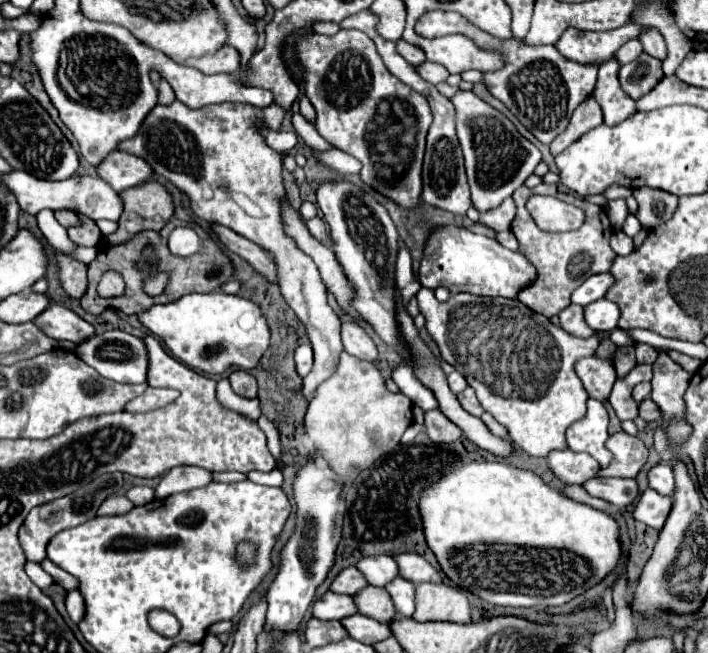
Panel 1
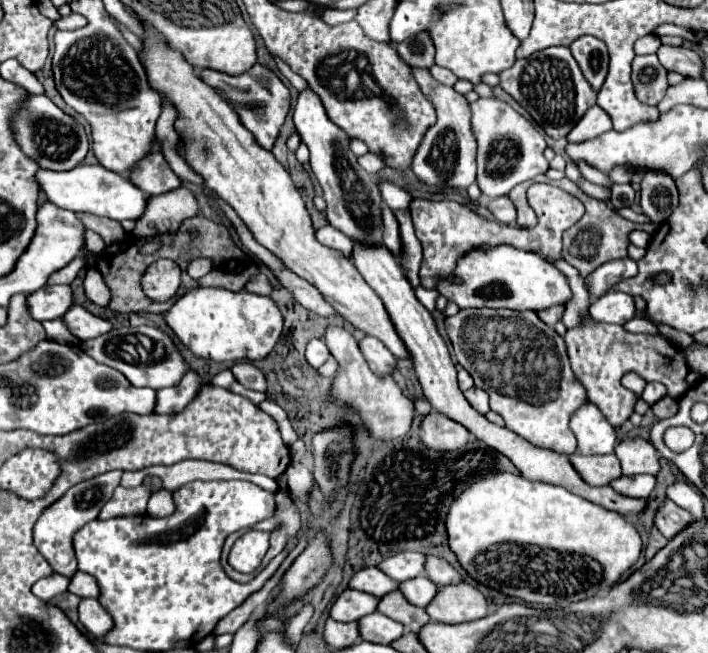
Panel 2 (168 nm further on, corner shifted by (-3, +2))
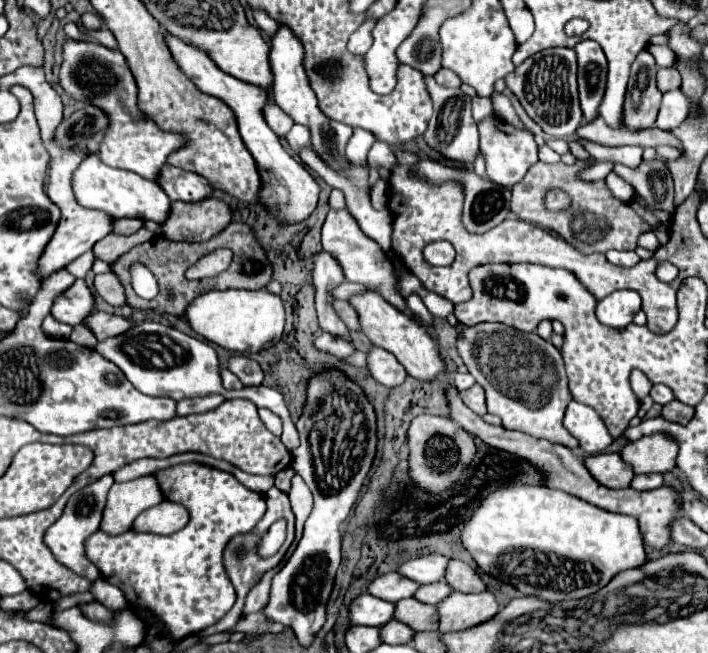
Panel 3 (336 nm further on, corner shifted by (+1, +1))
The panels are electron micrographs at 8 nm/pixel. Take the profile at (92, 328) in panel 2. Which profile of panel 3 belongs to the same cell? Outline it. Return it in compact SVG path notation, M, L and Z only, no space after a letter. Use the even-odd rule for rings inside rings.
M92 312L92 316L84 320L84 326L90 328L98 340L106 340L110 336L118 336L126 332L132 324L130 320L120 318L120 316L112 316L106 312Z

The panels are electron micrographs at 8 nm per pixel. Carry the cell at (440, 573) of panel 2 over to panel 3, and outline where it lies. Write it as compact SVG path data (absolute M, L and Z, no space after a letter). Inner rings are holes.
M450 560L450 564L446 566L444 580L446 584L450 584L452 590L458 590L458 592L484 592L486 590L478 574L460 560Z

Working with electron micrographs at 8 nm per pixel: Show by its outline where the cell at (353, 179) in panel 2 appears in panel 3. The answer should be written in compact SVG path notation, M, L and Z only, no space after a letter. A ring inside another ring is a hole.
M280 26L278 34L272 38L270 66L272 66L272 74L274 74L274 100L292 118L294 124L302 124L310 130L310 134L312 134L310 146L318 152L318 156L322 156L322 160L326 160L326 164L330 168L346 168L348 160L346 160L344 150L346 150L346 144L354 130L346 124L328 120L322 114L322 110L316 104L316 94L310 88L310 82L302 68L302 44L290 34L292 32L286 26Z

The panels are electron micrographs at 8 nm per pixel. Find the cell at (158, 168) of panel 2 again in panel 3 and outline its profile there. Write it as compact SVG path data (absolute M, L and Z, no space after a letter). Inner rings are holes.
M170 164L162 168L162 176L158 176L158 184L162 184L162 190L172 200L182 200L182 202L196 202L212 194L210 184L202 176L174 168Z

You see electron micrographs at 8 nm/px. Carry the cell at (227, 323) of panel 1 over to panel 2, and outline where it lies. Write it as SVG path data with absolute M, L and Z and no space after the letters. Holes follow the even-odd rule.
M196 287L188 291L164 317L194 355L214 361L258 361L266 357L280 339L284 323L278 305L270 297L212 287Z

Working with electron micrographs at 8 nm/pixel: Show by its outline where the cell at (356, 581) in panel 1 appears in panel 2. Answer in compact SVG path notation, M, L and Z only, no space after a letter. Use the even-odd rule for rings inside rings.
M368 567L368 569L362 569L358 571L352 579L350 579L350 587L356 589L356 591L364 591L364 593L370 593L374 597L382 597L382 595L388 595L392 591L398 589L398 581L390 579L388 575L384 575L378 567Z

